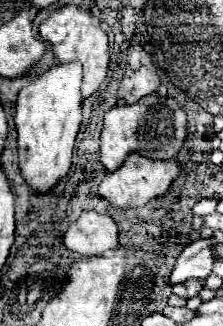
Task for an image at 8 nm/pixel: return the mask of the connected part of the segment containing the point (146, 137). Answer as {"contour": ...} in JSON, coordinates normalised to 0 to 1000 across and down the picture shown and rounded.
{"contour":[[[704,288],[650,294],[578,325],[507,325],[471,350],[471,380],[453,399],[453,503],[480,528],[507,528],[587,466],[686,491],[767,491],[821,448],[830,380],[839,362],[812,325],[776,301],[722,301]]]}

